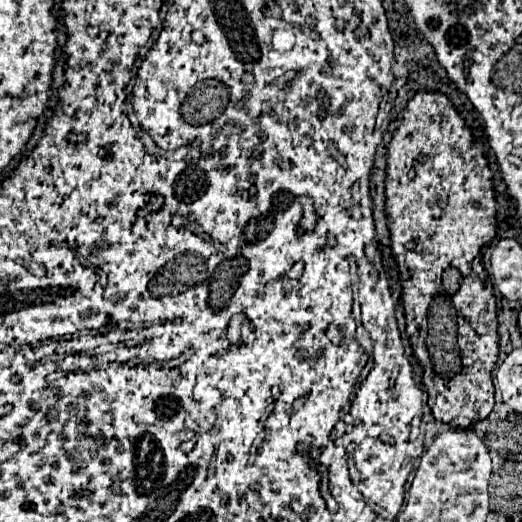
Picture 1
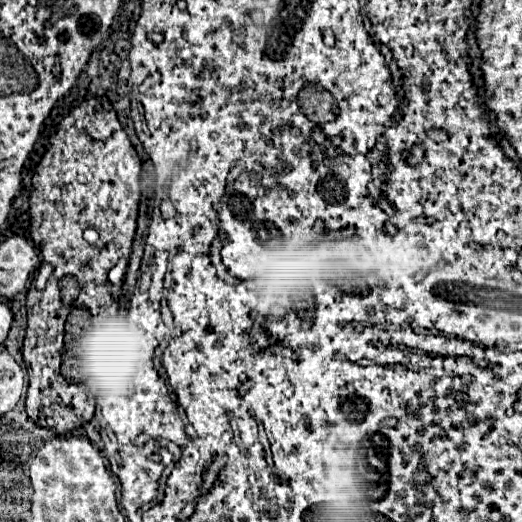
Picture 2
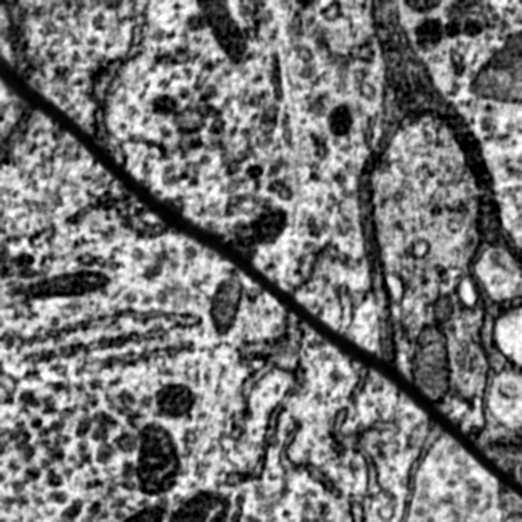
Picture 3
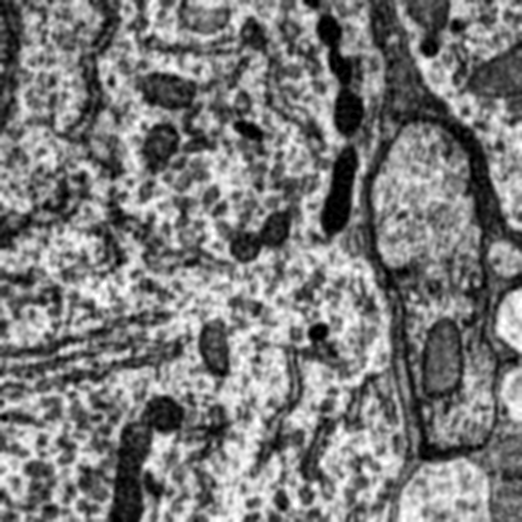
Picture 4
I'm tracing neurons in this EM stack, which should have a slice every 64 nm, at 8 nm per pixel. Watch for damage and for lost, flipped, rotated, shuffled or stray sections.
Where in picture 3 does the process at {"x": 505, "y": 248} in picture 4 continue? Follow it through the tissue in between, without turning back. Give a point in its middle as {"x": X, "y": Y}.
{"x": 501, "y": 272}

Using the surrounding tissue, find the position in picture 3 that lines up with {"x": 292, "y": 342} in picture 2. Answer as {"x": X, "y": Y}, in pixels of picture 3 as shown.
{"x": 239, "y": 331}

